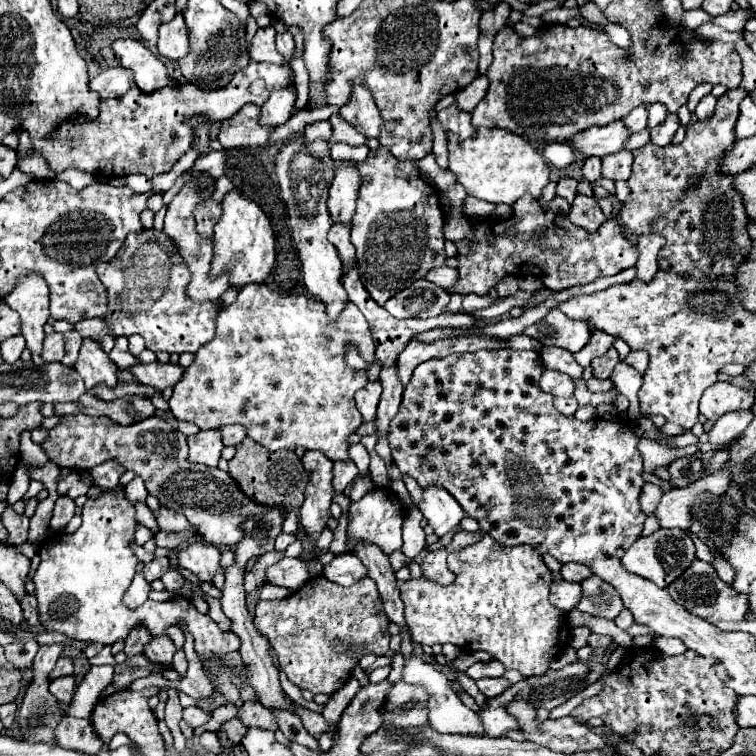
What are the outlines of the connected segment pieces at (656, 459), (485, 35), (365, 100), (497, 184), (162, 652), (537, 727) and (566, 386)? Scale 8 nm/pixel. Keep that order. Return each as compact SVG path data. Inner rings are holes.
M641 439L639 441L639 451L643 455L643 465L645 465L645 473L655 475L657 467L665 467L675 459L686 457L697 452L696 445L690 445L682 448L667 449L657 445L651 439Z
M499 3L491 11L481 15L479 21L480 35L477 42L479 55L481 55L481 61L479 61L481 75L487 73L487 69L493 61L493 39L507 25L509 13L511 13L511 7L507 3Z
M355 87L351 101L343 105L339 113L347 123L351 123L365 137L379 137L383 119L367 87Z
M477 129L477 133L471 139L465 139L459 143L455 135L449 137L449 169L459 177L459 183L467 189L469 195L489 201L489 203L507 203L513 205L519 197L525 193L531 193L535 199L541 197L543 187L551 181L551 169L545 163L545 159L531 147L529 141L521 139L519 135L505 131L505 129Z
M155 635L155 639L151 637L151 641L145 645L145 657L153 663L171 663L173 655L175 655L175 645L167 635Z
M511 703L509 711L519 719L521 731L529 741L537 745L549 747L561 753L575 753L575 751L591 751L603 747L603 739L595 735L585 723L577 717L561 717L557 721L547 719L543 723L535 721L535 711L527 707L527 703Z
M543 371L539 387L543 387L543 391L547 391L555 397L571 397L575 391L573 379L559 371Z

